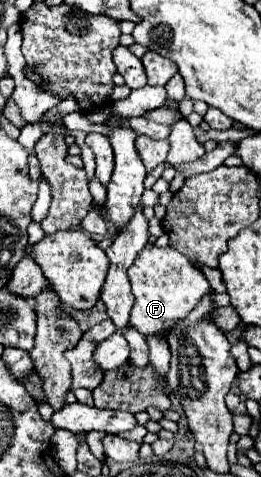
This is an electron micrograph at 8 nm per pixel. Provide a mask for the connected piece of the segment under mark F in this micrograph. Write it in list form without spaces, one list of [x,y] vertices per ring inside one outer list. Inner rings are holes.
[[[173,246],[165,248],[145,248],[137,254],[135,262],[127,270],[131,292],[135,296],[135,304],[131,310],[131,326],[141,334],[157,334],[167,332],[177,322],[185,320],[187,314],[199,304],[199,300],[211,290],[207,278],[193,262],[177,252]]]

